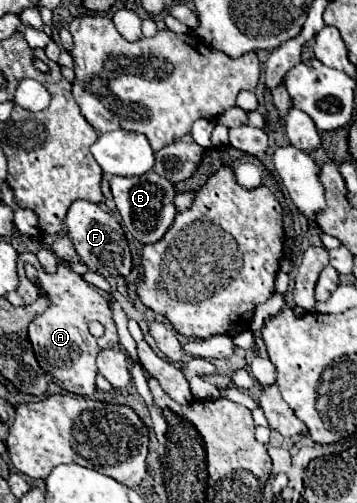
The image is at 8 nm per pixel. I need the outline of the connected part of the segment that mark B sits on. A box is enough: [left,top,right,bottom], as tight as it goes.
[110,172,176,244]

